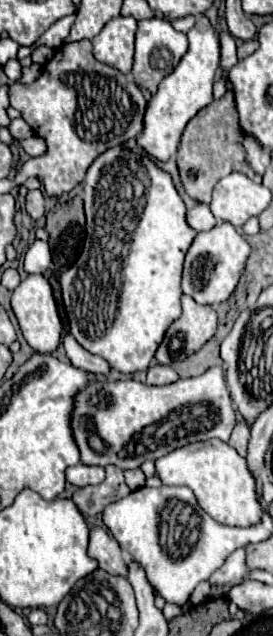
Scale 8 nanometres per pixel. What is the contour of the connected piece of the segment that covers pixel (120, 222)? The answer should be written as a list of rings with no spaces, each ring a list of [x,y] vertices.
[[[122,147],[104,151],[88,169],[84,179],[86,239],[80,257],[60,275],[62,301],[68,319],[68,331],[92,355],[100,355],[112,369],[134,373],[148,369],[166,329],[180,317],[180,277],[186,251],[196,231],[186,223],[186,207],[174,189],[172,177],[156,167],[150,157]]]

